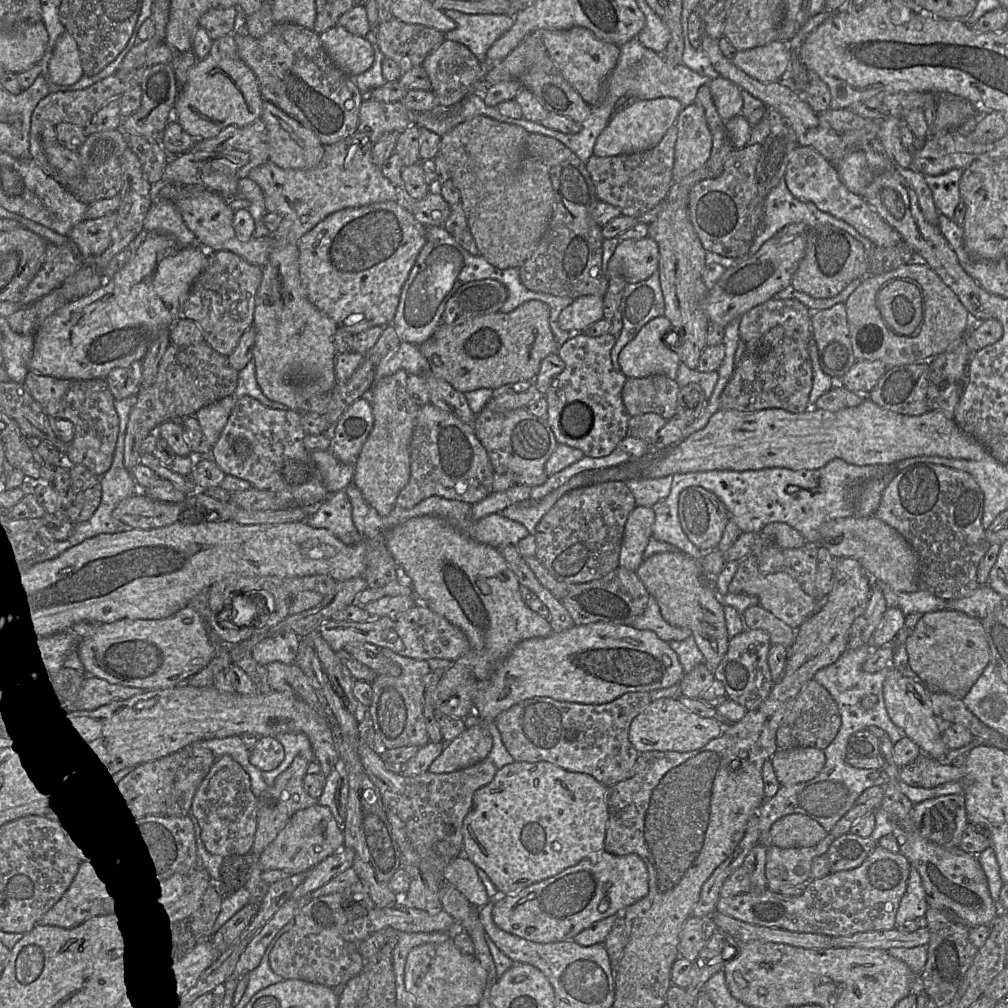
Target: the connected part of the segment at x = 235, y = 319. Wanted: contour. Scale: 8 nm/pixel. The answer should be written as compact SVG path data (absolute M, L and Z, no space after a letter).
M229 251L210 252L210 261L195 281L183 306L183 318L195 322L206 342L228 357L243 333L252 326L256 295L262 281L262 268Z

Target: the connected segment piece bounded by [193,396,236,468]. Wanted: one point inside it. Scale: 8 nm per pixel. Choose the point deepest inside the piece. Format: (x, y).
(212, 418)

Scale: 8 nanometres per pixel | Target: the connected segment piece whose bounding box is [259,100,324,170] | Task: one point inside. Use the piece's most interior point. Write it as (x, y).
(291, 145)

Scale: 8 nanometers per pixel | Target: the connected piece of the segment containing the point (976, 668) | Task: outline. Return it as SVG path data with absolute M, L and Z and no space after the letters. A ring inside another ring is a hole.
M942 609L922 614L904 641L911 670L926 686L962 700L991 661L981 620L963 612Z

